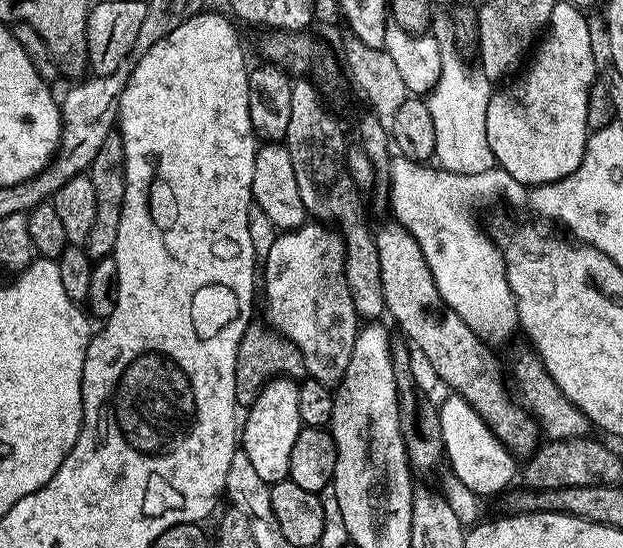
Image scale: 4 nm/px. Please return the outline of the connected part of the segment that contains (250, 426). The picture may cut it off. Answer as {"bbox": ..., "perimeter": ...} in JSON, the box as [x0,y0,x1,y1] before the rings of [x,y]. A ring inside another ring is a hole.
{"bbox":[240,377,304,486],"perimeter":[[[275,377],[260,391],[256,403],[252,403],[245,410],[244,424],[240,429],[240,449],[247,453],[253,468],[269,486],[277,481],[285,481],[290,476],[290,460],[292,459],[292,446],[296,443],[296,435],[304,427],[300,419],[299,382],[288,377]]]}

